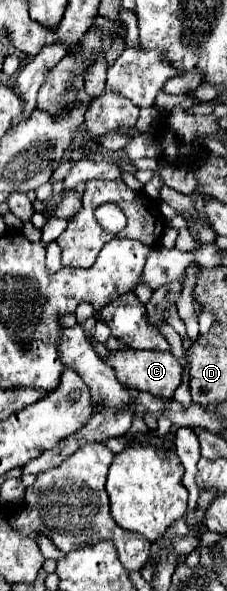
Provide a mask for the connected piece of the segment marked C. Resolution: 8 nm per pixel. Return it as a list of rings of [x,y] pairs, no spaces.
[[[124,349],[116,351],[110,357],[106,357],[110,367],[114,367],[118,379],[128,385],[130,389],[146,391],[158,397],[174,397],[174,391],[178,389],[182,381],[182,365],[170,351],[134,351],[134,349]]]

